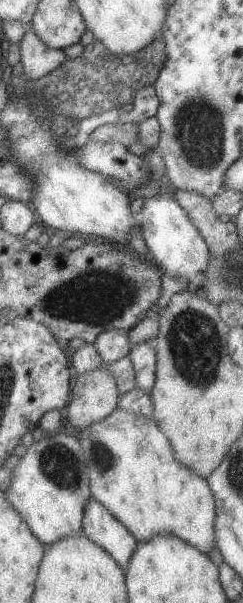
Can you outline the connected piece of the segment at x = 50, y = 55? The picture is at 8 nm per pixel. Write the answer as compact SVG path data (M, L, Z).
M30 27L19 45L24 76L28 82L35 83L64 64L68 58L62 50L49 48Z

